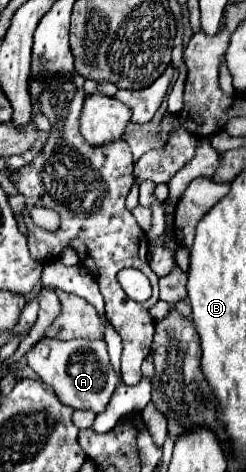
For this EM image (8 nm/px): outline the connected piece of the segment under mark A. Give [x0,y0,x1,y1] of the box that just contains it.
[27,339,119,413]

